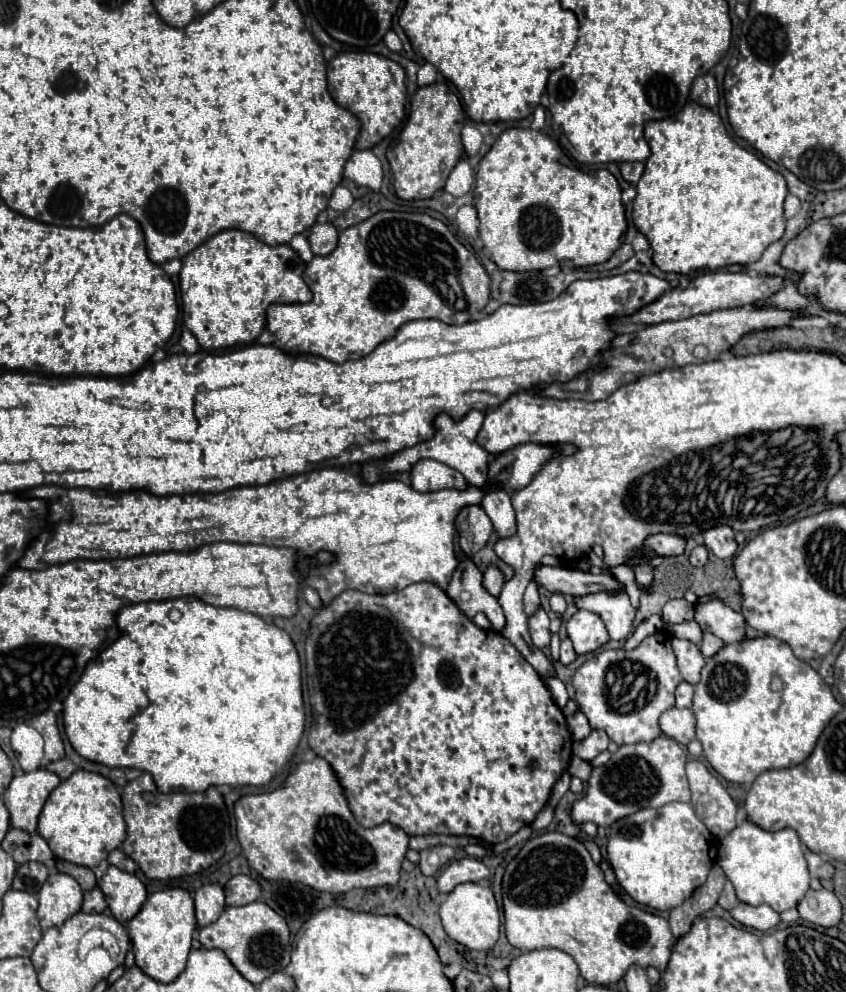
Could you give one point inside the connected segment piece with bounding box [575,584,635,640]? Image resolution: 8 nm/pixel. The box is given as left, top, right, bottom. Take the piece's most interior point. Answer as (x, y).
(614, 608)

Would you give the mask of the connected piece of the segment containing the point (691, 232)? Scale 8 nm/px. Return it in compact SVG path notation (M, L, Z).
M689 102L675 118L667 118L667 120L651 120L645 124L645 140L651 148L651 156L645 162L645 172L641 176L641 180L637 182L637 196L633 200L633 224L635 228L647 236L651 248L653 248L653 262L663 270L663 272L677 272L677 274L691 274L695 270L707 268L707 270L719 270L719 268L727 268L733 264L753 264L761 258L761 254L765 252L765 248L769 244L773 244L775 240L779 240L785 232L785 216L783 216L783 200L787 194L787 182L785 178L771 170L757 154L741 148L725 130L723 120L713 114L709 108L701 108L701 104L697 102Z

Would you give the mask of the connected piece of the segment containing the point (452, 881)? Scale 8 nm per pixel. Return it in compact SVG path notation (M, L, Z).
M479 858L453 860L441 870L441 874L437 878L437 888L439 888L439 892L449 894L457 884L479 882L483 878L489 878L489 868Z

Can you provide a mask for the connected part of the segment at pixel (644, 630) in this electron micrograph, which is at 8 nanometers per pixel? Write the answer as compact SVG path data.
M649 616L649 618L645 618L643 622L639 622L639 626L635 628L635 632L627 638L627 642L625 642L625 650L633 650L633 648L637 648L647 636L651 636L653 632L659 632L659 630L663 630L665 628L665 624L663 624L663 620L661 620L661 616Z

